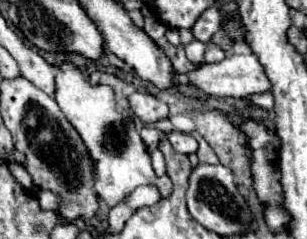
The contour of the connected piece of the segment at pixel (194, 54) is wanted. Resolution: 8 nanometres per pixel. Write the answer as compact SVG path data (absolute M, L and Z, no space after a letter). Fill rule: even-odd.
M193 40L191 44L185 46L185 52L187 52L187 60L193 62L193 64L201 64L203 62L203 54L207 50L207 44L199 42L199 40Z

